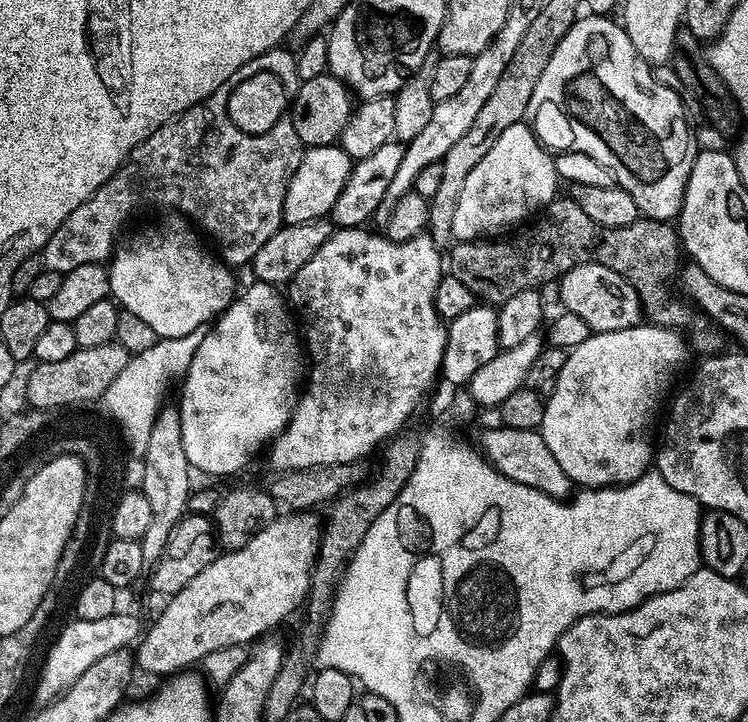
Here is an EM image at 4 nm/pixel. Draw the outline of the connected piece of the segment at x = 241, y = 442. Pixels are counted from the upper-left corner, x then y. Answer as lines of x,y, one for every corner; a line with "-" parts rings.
252,282
204,332
202,346
198,346
188,371
182,377
184,389
180,392
178,407
182,450
186,450
189,465
197,473
228,476
238,471
264,443
265,447
275,440
296,409
296,387
302,384
300,367
303,364
305,367
306,352
302,347
302,336
281,289
263,282

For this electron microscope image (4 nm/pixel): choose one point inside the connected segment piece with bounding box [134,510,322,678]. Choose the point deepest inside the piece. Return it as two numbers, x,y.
245,593

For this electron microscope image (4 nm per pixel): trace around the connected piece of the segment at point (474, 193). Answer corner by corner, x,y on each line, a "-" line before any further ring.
521,122
510,126
510,130
505,130
502,138
490,146
486,158
482,158
482,162
470,170
462,186
462,194
458,194
458,207
454,210
452,227
453,237
457,241
492,238
507,233
523,225
551,200
557,199
556,161
553,153
548,153
540,144
543,144
541,137
527,123

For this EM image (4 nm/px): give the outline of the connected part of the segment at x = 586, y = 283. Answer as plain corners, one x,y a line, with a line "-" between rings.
598,264
574,266
558,281
563,311
578,314
593,332
635,328
642,320
642,305
636,288
622,274

